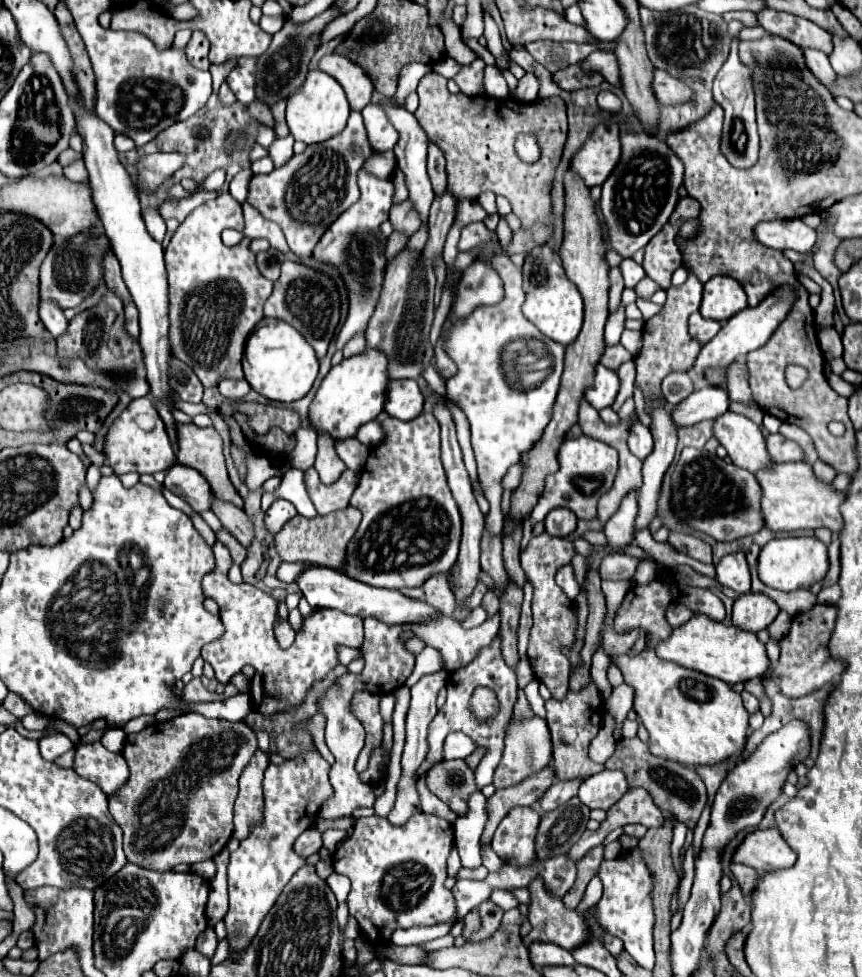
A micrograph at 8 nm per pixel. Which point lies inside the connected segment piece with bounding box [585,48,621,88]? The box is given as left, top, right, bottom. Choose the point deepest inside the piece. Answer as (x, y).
(602, 61)

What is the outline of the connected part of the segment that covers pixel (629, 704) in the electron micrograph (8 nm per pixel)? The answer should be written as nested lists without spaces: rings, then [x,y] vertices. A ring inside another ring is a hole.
[[[621,684],[617,688],[613,688],[609,700],[605,702],[607,712],[613,716],[615,720],[615,728],[613,728],[613,738],[621,738],[621,724],[627,716],[627,712],[633,708],[633,688],[627,684]]]

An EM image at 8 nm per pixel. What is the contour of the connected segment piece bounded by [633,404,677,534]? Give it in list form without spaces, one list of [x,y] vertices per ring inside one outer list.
[[[653,404],[653,424],[651,434],[655,440],[653,452],[643,460],[643,486],[639,490],[639,512],[635,520],[635,532],[649,528],[651,520],[657,516],[657,500],[661,492],[661,482],[667,468],[673,462],[675,446],[677,446],[677,428],[673,428],[673,420],[669,420],[669,408],[661,408],[661,404]]]

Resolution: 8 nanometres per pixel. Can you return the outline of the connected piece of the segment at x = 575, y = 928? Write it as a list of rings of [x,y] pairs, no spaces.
[[[541,882],[529,884],[529,892],[531,892],[529,922],[531,922],[533,930],[525,936],[525,944],[541,940],[541,942],[553,942],[553,944],[557,944],[557,946],[573,952],[575,948],[581,948],[583,944],[587,944],[591,940],[591,932],[589,932],[589,926],[587,926],[585,918],[581,914],[577,914],[575,910],[565,908],[561,898],[549,896],[549,892],[545,892],[545,886]]]

